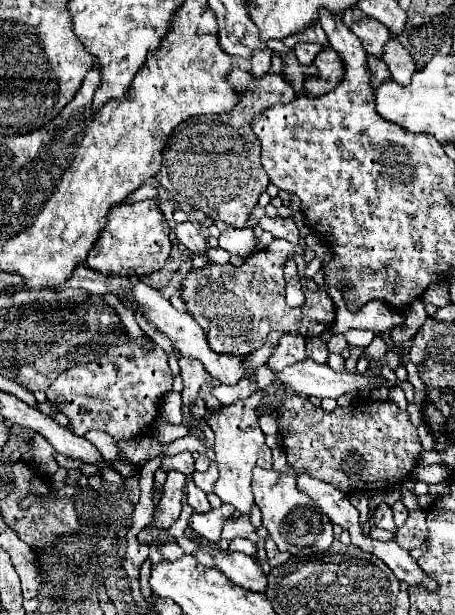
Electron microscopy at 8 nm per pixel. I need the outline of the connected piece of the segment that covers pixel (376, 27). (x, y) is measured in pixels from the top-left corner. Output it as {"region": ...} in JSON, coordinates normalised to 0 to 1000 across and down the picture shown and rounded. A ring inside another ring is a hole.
{"region":[[[800,28],[791,34],[778,34],[769,41],[769,47],[791,63],[791,70],[809,89],[840,96],[840,80],[844,80],[844,70],[857,63],[857,50],[835,34]]]}

